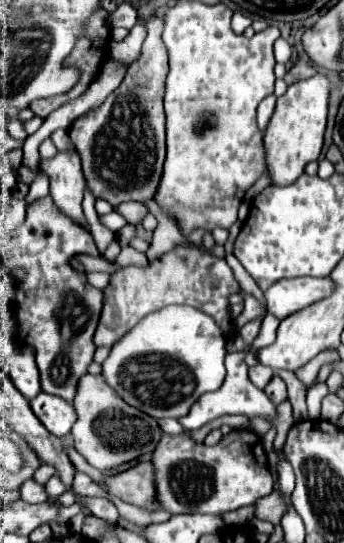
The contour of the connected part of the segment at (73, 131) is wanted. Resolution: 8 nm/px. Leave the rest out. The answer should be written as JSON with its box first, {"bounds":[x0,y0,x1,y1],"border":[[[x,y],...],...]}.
{"bounds":[69,17,167,207],"border":[[[149,17],[145,21],[147,37],[137,61],[127,69],[127,77],[123,83],[105,99],[99,109],[89,111],[73,121],[69,129],[69,137],[81,157],[83,175],[89,191],[95,199],[105,199],[113,207],[125,201],[151,201],[161,183],[161,171],[165,163],[165,113],[163,113],[163,93],[165,93],[165,77],[167,77],[167,49],[161,41],[163,21],[159,17]]]}

